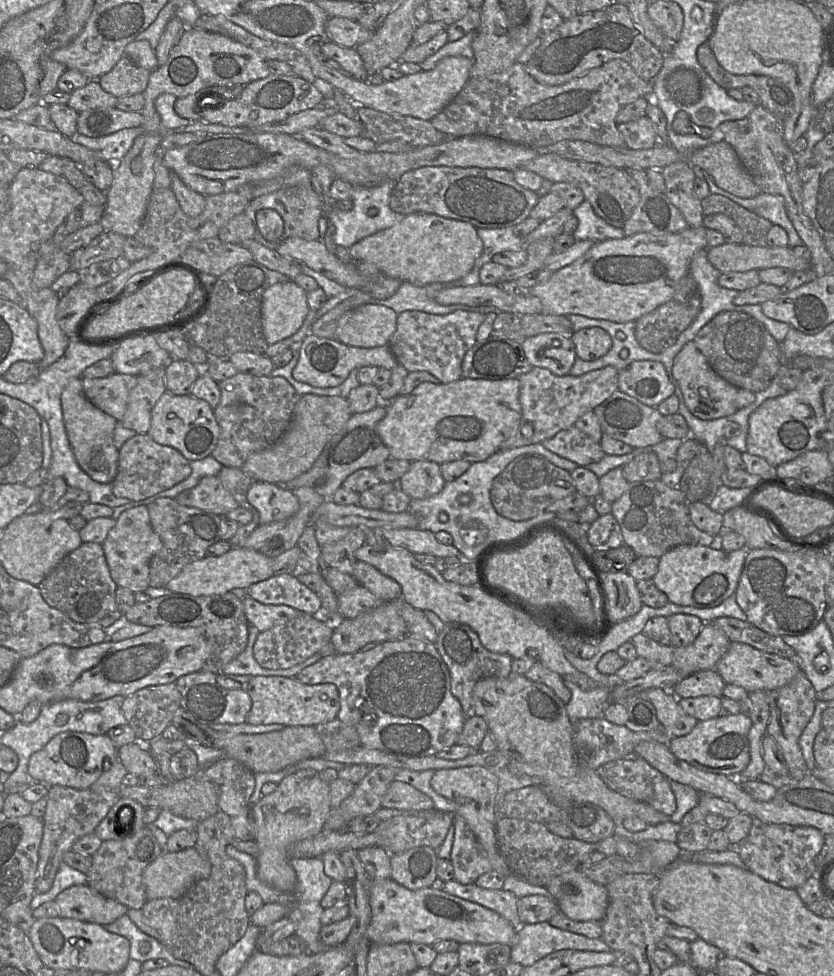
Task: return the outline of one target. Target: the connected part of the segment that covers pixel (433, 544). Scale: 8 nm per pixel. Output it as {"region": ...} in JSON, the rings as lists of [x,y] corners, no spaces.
{"region":[[[417,528],[381,529],[387,543],[394,547],[402,547],[413,554],[432,554],[436,557],[461,556],[453,545],[439,542],[435,534],[429,530]]]}

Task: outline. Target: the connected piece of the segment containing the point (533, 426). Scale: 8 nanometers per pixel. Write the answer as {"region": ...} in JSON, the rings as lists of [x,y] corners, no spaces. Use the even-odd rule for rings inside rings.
{"region":[[[606,366],[581,376],[571,374],[558,376],[546,368],[533,367],[528,373],[520,375],[518,379],[520,383],[519,401],[522,409],[521,421],[516,433],[502,443],[500,450],[542,443],[555,436],[559,431],[574,426],[579,417],[594,410],[618,390],[618,372],[613,366]]]}

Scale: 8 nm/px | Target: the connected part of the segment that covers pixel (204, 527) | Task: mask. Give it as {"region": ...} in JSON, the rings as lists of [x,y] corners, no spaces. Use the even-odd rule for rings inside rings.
{"region":[[[159,497],[147,505],[153,530],[163,546],[152,557],[149,565],[149,587],[166,588],[168,582],[182,569],[206,556],[209,546],[222,539],[223,517],[217,514],[181,505],[171,497]]]}

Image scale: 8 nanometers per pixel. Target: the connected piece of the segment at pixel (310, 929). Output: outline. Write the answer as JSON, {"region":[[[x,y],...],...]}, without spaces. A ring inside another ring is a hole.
{"region":[[[232,843],[227,845],[226,852],[231,858],[237,860],[239,863],[243,865],[246,874],[246,889],[248,892],[258,893],[262,898],[263,903],[265,904],[279,903],[287,906],[288,913],[286,917],[292,920],[293,922],[295,922],[297,926],[297,930],[295,934],[297,934],[306,943],[305,955],[313,955],[313,954],[321,953],[326,951],[329,947],[332,947],[332,946],[326,946],[320,939],[320,930],[323,926],[323,924],[321,923],[321,915],[324,911],[324,908],[321,906],[321,900],[328,891],[332,882],[332,879],[324,873],[324,864],[321,857],[290,858],[290,864],[296,872],[297,883],[292,893],[284,893],[259,879],[259,877],[257,876],[256,858],[254,856],[237,850]]]}

